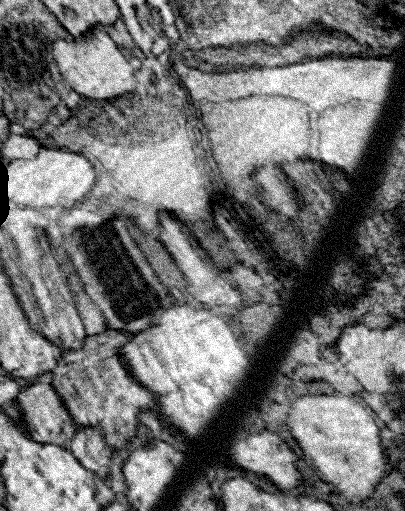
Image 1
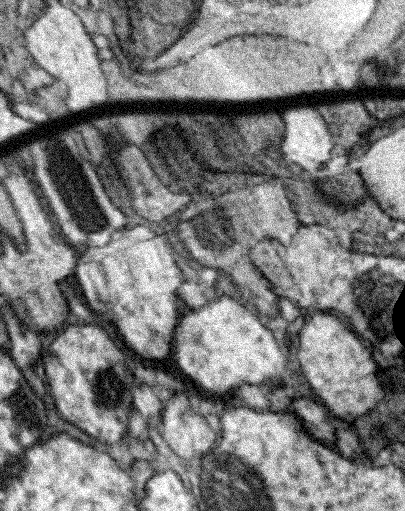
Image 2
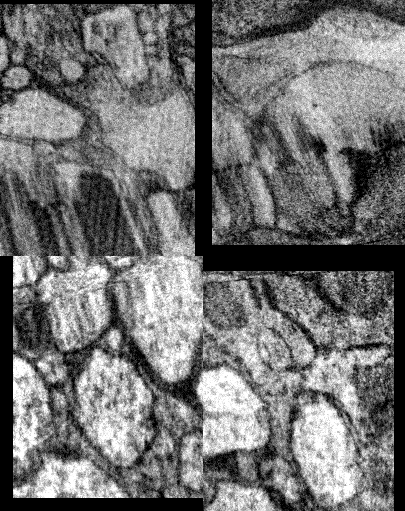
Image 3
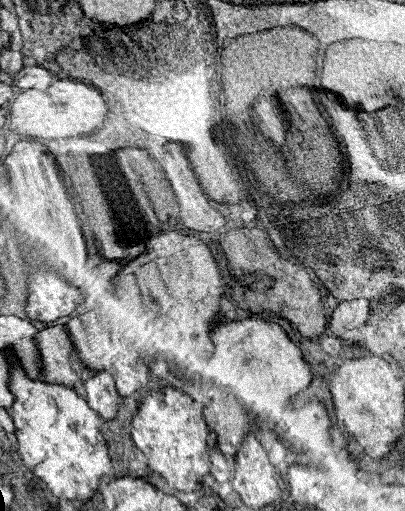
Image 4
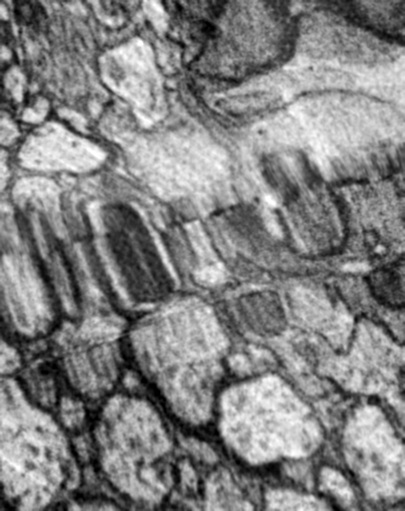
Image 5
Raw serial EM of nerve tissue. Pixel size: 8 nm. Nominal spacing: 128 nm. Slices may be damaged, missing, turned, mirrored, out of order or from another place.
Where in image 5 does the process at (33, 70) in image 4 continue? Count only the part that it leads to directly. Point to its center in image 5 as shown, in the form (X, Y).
(38, 110)

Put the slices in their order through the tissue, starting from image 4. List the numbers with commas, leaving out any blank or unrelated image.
4, 1, 3, 5, 2

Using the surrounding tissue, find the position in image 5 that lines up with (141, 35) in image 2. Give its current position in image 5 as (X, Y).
(214, 68)

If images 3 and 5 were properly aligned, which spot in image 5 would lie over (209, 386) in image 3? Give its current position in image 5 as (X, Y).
(253, 398)

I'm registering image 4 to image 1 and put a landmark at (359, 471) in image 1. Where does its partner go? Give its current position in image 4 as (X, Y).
(382, 426)

